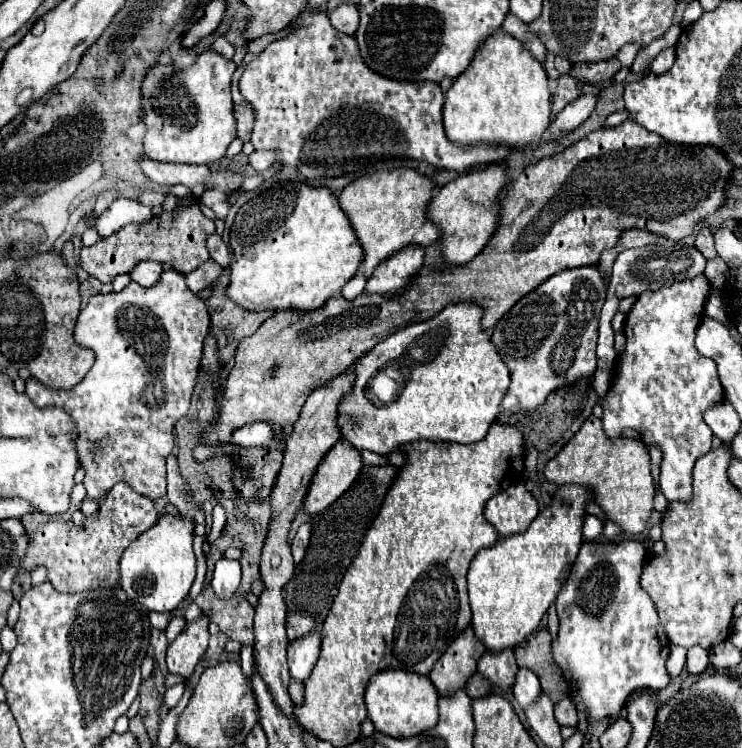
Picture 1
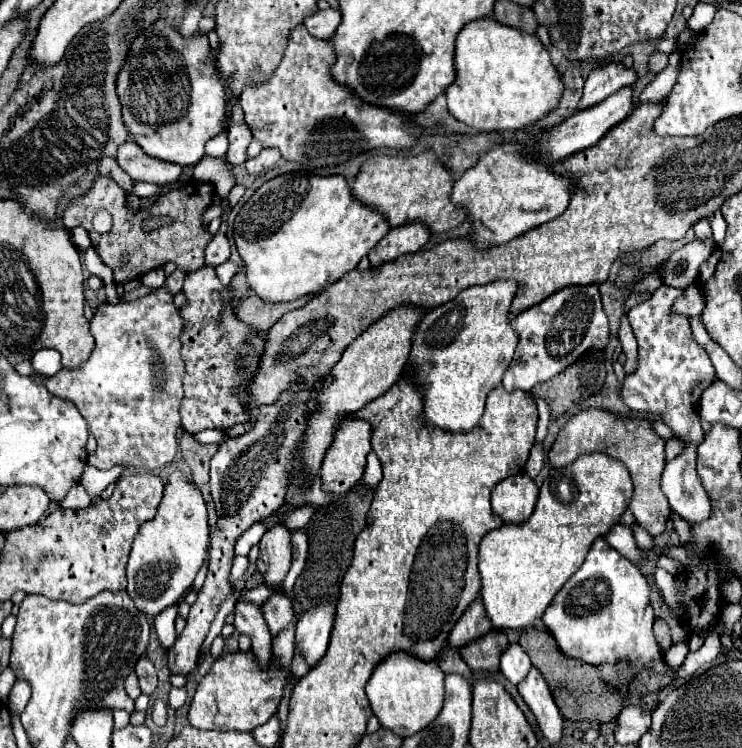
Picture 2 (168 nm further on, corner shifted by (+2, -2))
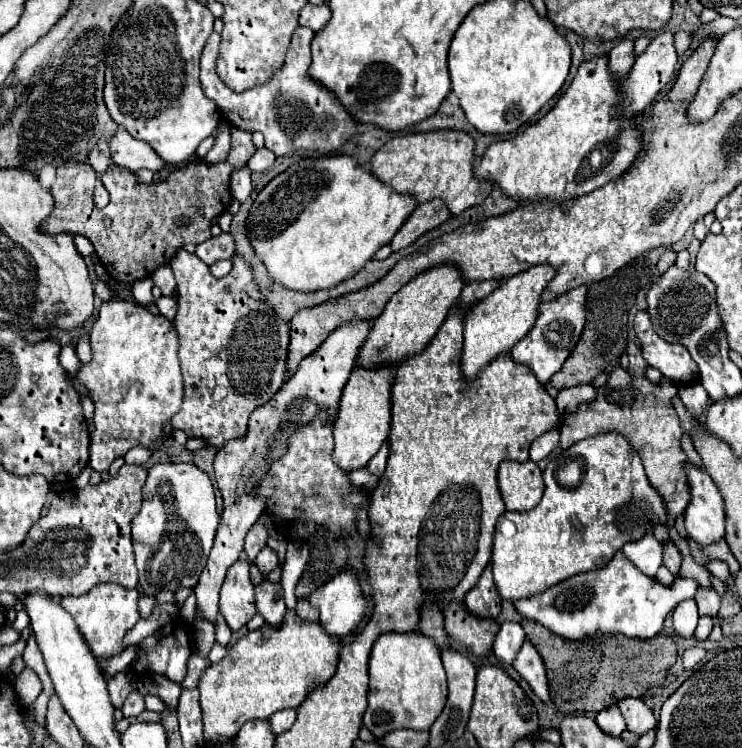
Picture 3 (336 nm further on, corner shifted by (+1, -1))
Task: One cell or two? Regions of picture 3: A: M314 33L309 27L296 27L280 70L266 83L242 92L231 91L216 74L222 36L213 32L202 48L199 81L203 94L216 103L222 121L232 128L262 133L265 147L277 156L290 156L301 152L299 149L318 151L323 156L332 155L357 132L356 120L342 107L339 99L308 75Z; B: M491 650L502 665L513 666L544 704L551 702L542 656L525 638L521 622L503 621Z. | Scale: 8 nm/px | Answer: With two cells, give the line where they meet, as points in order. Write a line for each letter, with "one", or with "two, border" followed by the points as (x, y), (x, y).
A: one
B: two, border (525, 638), (517, 651), (511, 664)

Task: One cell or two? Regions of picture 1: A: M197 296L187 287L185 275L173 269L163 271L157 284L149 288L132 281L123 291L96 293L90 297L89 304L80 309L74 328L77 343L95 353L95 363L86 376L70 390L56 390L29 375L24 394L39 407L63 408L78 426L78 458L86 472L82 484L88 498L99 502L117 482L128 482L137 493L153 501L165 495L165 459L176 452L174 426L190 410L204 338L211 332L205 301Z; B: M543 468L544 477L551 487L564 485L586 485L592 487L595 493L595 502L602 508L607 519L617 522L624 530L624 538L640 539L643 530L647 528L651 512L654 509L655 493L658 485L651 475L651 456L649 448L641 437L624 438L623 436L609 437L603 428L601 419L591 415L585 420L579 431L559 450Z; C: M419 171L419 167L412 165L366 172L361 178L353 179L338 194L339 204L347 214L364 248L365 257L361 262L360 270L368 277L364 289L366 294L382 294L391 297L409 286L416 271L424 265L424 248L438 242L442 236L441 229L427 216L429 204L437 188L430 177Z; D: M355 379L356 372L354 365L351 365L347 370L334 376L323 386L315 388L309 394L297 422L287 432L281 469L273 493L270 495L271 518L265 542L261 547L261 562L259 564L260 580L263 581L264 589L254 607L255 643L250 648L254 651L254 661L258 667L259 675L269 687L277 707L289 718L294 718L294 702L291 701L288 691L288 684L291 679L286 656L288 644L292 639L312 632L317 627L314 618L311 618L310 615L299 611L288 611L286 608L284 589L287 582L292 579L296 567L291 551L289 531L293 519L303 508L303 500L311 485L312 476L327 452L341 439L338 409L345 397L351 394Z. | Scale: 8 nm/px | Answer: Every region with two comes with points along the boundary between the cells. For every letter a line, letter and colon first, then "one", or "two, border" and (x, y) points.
A: one
B: one
C: two, border (424, 247), (418, 244), (405, 245), (389, 254), (368, 277)
D: two, border (288, 611), (285, 617), (285, 633), (290, 640)

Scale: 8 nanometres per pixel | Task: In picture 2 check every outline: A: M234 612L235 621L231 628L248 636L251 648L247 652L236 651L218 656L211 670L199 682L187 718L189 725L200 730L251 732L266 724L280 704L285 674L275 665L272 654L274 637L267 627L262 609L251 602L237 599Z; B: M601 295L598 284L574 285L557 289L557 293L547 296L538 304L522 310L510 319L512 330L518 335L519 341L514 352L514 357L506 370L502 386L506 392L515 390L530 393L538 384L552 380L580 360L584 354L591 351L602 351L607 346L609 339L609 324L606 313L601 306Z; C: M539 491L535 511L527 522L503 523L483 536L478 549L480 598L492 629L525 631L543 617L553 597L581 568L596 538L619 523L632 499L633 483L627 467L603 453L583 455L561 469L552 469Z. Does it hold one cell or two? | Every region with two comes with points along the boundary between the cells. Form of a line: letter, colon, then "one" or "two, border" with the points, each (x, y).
A: two, border (249, 651), (253, 654), (256, 663), (261, 668), (266, 669), (273, 658)
B: one
C: one

